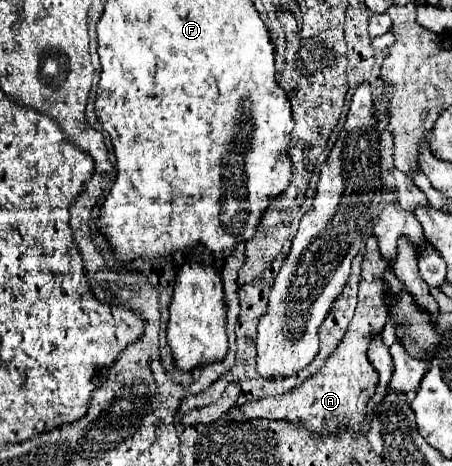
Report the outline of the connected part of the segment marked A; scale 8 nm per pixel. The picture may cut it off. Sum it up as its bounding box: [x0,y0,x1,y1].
[241,237,389,437]

